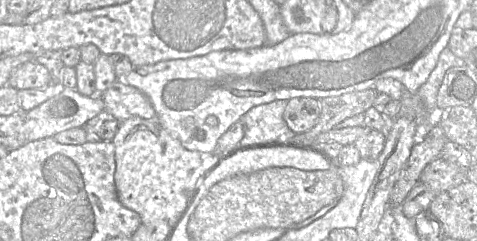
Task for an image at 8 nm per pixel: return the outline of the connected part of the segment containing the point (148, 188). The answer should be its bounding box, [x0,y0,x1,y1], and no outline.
[112,116,208,223]

